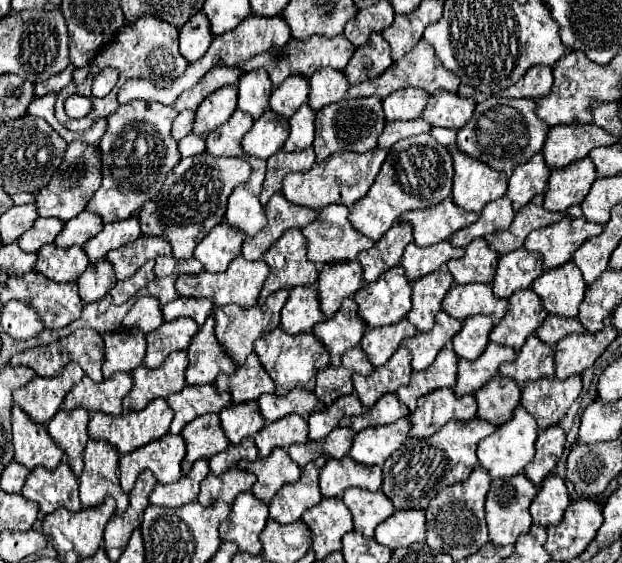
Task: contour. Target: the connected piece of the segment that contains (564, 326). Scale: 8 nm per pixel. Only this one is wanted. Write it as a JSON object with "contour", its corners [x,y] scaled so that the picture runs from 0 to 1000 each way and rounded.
{"contour":[[[881,561],[871,579],[862,586],[862,597],[878,607],[881,615],[894,615],[894,607],[913,593],[936,593],[942,583],[926,565],[904,565],[904,561]]]}

